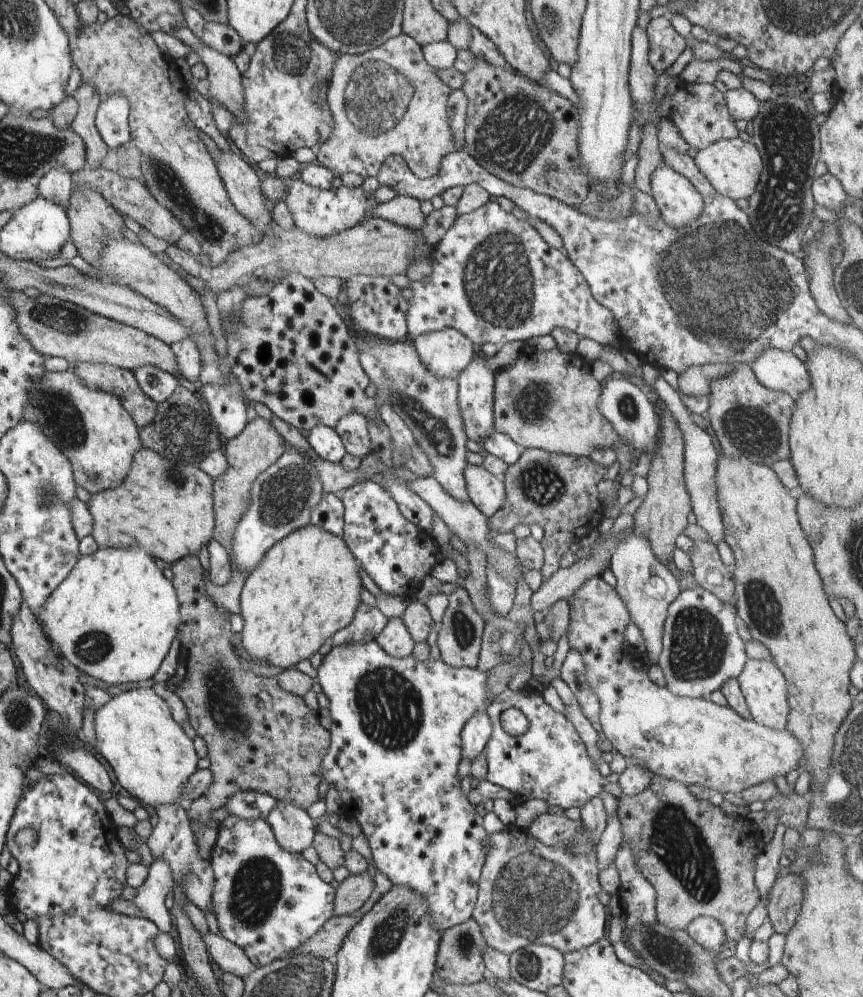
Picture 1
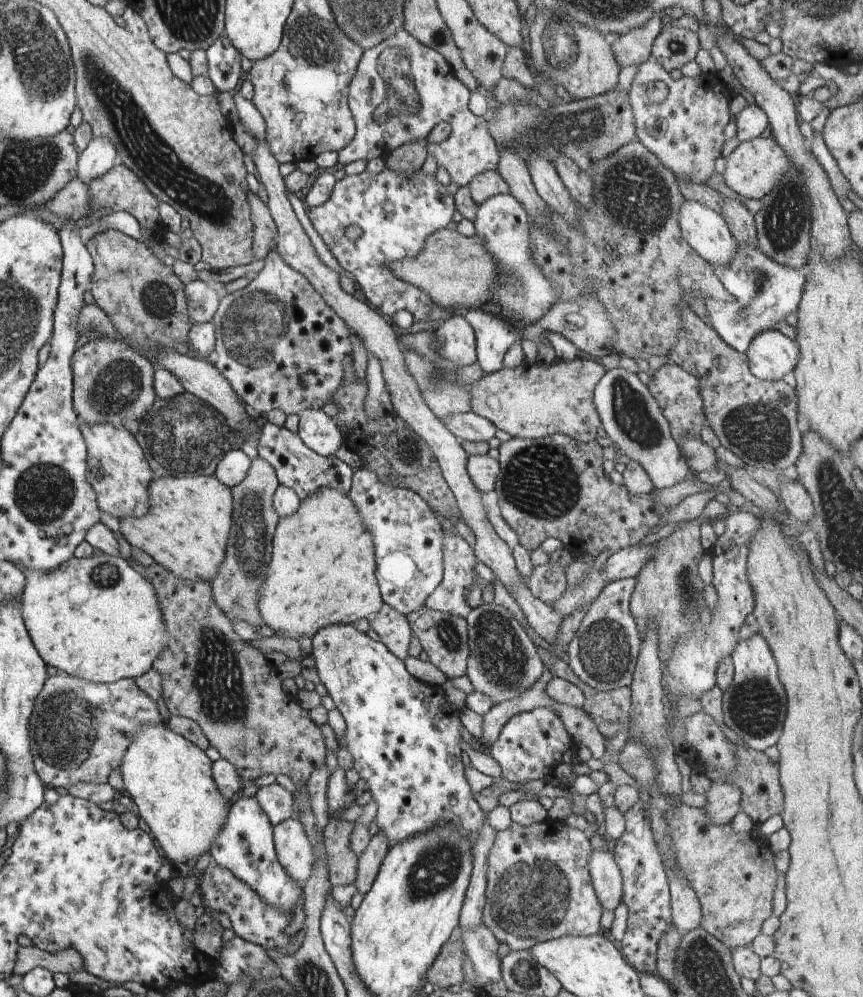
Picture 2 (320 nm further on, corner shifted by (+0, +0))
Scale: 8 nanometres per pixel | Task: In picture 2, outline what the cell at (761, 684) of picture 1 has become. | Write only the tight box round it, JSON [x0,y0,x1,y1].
[723,630,787,753]

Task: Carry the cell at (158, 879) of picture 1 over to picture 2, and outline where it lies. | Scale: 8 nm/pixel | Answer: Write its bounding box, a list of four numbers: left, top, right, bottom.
[119,721,231,870]

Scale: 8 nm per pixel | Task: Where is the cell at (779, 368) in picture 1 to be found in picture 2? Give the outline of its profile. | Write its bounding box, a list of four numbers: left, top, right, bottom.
[745,329,800,381]

